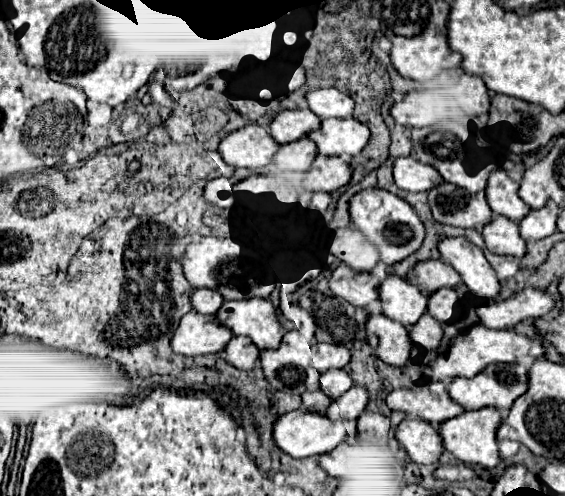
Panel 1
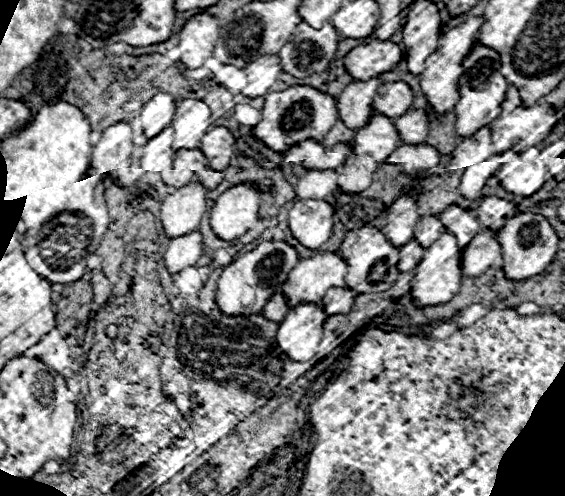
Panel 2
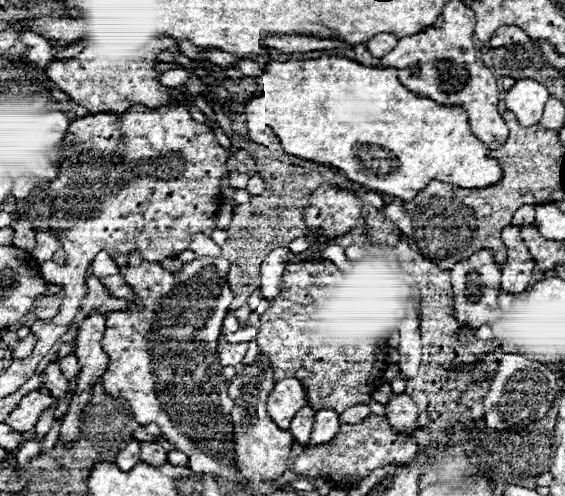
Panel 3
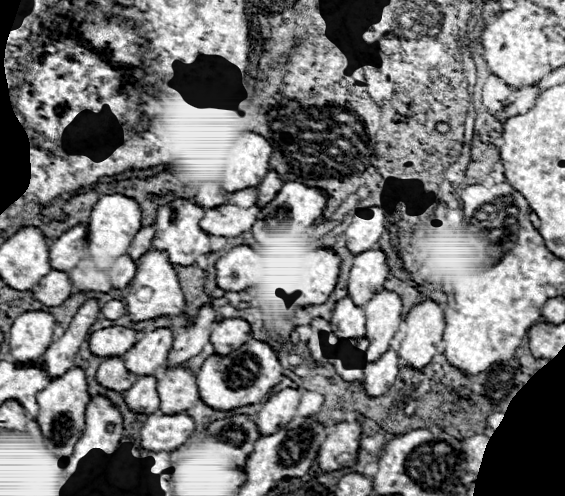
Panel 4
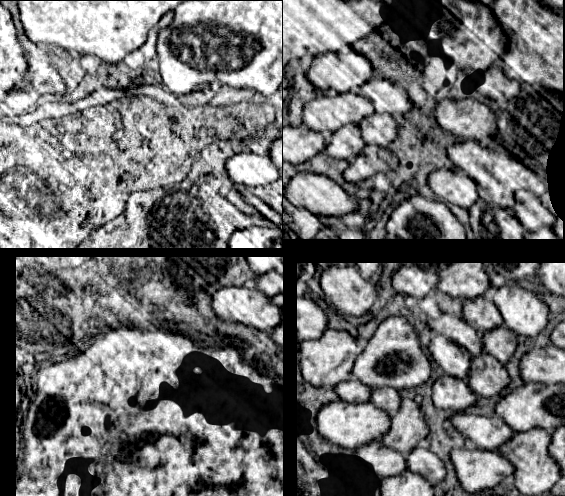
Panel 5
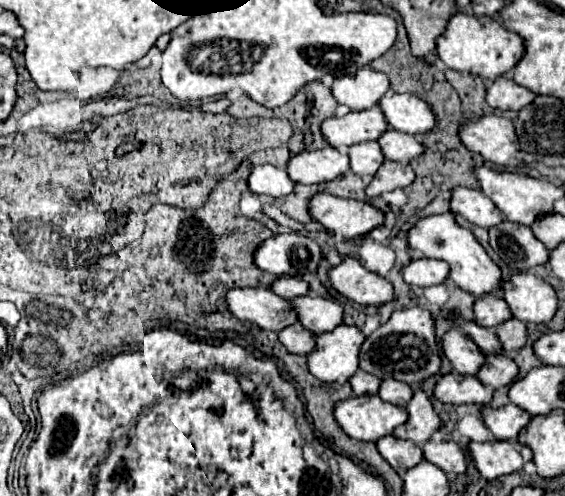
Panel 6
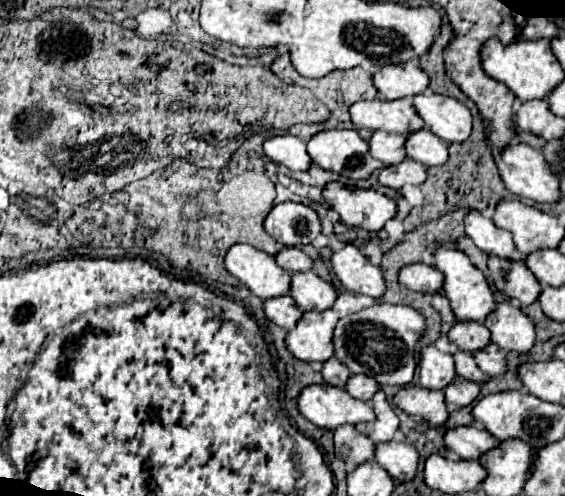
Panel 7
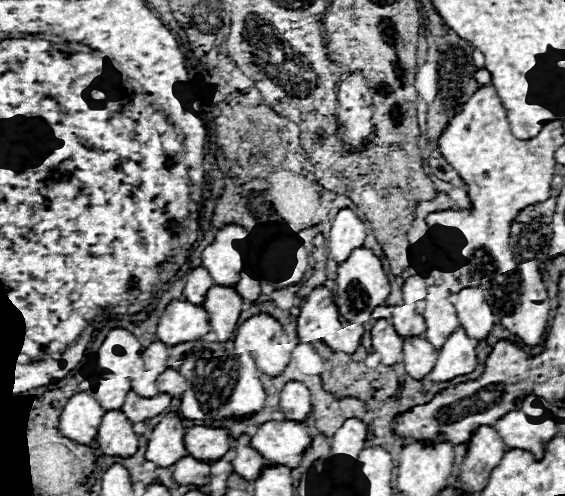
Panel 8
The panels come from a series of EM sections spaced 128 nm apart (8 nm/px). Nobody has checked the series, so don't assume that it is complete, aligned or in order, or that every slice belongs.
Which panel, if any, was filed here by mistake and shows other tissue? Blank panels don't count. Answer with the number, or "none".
3

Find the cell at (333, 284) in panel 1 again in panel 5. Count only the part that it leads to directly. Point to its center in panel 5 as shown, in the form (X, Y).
(455, 329)

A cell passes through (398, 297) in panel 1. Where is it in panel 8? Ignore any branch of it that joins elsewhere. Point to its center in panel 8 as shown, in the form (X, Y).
(205, 444)

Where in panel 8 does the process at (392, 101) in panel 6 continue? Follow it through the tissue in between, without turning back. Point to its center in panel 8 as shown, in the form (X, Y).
(458, 356)

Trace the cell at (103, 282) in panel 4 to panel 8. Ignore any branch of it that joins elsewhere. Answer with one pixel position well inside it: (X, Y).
(136, 410)

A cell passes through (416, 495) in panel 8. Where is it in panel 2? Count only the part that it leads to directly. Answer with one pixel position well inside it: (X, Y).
(198, 39)

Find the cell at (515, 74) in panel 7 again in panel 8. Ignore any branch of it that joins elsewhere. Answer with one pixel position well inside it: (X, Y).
(530, 429)

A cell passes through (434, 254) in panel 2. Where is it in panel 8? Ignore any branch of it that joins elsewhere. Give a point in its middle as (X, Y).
(119, 361)

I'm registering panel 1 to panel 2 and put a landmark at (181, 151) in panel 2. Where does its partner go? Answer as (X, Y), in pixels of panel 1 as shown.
(326, 143)

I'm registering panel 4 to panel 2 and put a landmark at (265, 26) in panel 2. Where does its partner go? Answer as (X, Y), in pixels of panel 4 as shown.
(290, 451)

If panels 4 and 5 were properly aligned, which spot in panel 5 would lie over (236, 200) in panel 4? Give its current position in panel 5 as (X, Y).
(269, 305)

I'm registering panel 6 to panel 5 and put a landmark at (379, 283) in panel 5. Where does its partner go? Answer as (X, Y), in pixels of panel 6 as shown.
(372, 271)

